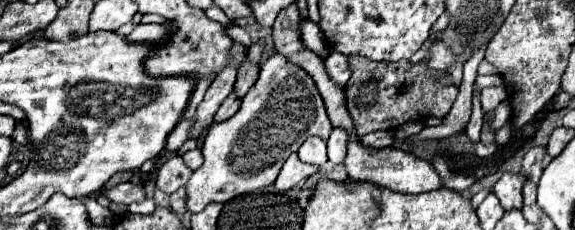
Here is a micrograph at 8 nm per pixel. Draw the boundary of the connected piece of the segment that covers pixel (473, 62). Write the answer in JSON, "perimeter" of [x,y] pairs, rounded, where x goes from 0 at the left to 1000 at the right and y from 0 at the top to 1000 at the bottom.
{"perimeter":[[[837,200],[837,217],[826,217],[823,243],[819,243],[819,261],[809,278],[809,296],[805,296],[805,357],[798,374],[798,417],[795,417],[795,435],[788,452],[788,478],[770,513],[770,539],[758,552],[739,552],[729,583],[703,600],[699,622],[722,617],[722,609],[774,600],[774,591],[802,574],[812,548],[816,504],[819,504],[819,470],[823,470],[823,452],[819,452],[823,357],[830,339],[830,287],[840,261],[843,217],[845,200]]]}

